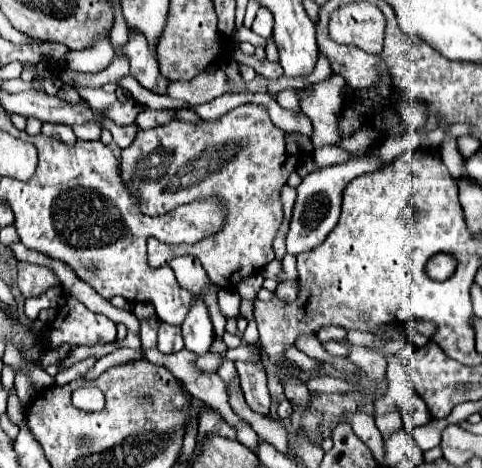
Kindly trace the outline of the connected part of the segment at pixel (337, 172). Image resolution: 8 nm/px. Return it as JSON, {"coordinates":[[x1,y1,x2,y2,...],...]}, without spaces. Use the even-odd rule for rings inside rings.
{"coordinates":[[353,159,353,161,341,163,341,165,323,167,321,171,311,173,303,179,303,183,297,187,297,203,295,203,291,227,287,233,287,253,289,255,299,255,303,251,311,251,311,249,319,247,323,243,323,239,327,239,327,235,335,229,335,225,339,221,341,193,343,193,345,185,363,173,371,173,371,171,363,171,357,165,357,159]]}

